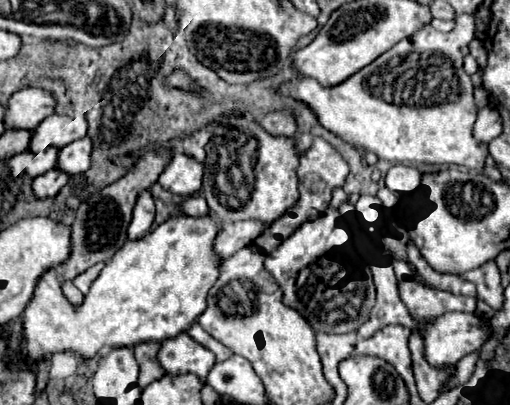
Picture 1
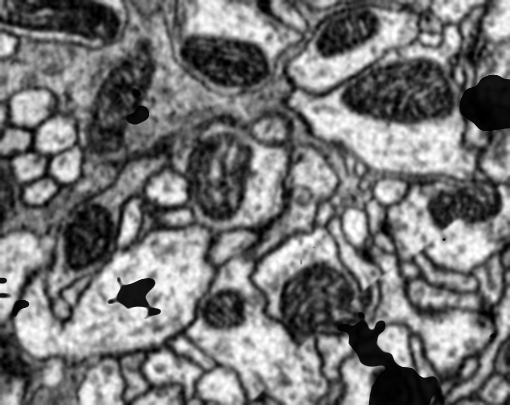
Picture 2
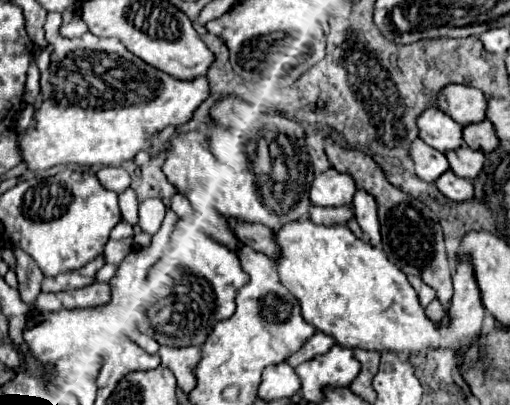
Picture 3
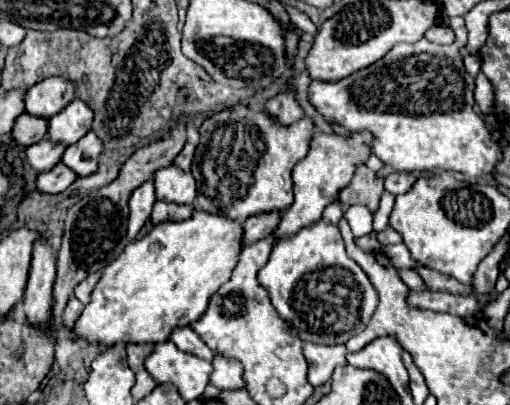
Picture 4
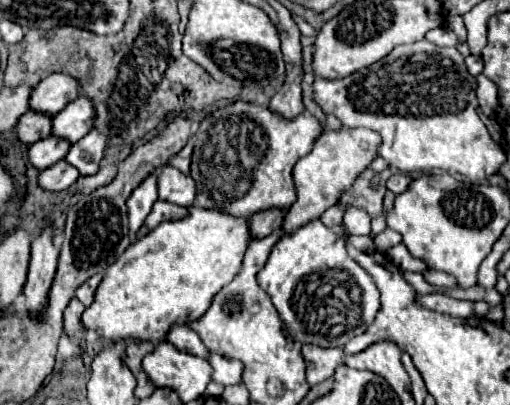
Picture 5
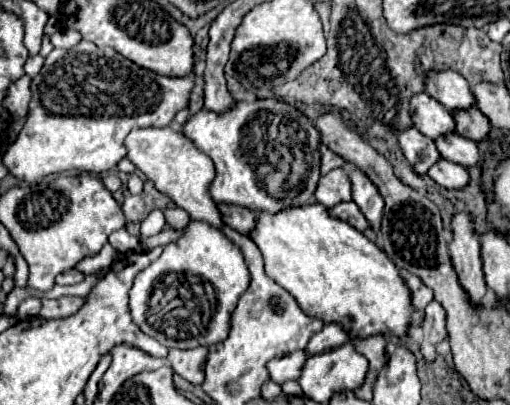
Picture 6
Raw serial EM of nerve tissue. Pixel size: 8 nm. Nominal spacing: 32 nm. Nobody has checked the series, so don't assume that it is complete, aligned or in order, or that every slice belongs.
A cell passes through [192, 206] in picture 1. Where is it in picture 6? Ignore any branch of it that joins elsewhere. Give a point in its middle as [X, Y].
[348, 212]

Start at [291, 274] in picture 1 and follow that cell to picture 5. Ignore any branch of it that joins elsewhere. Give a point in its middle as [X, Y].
[343, 303]

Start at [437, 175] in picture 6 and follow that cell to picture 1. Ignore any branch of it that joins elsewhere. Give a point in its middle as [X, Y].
[47, 186]

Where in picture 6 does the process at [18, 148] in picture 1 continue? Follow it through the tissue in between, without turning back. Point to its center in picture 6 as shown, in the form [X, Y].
[474, 126]

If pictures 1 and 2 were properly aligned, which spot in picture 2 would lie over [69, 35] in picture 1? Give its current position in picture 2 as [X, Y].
[67, 37]

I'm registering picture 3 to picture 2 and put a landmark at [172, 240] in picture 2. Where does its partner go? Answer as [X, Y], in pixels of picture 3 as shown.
[326, 238]

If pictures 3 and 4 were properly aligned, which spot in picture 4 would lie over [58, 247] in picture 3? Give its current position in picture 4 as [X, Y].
[454, 252]

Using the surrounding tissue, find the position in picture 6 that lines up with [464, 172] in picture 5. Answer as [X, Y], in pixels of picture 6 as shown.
[45, 172]

